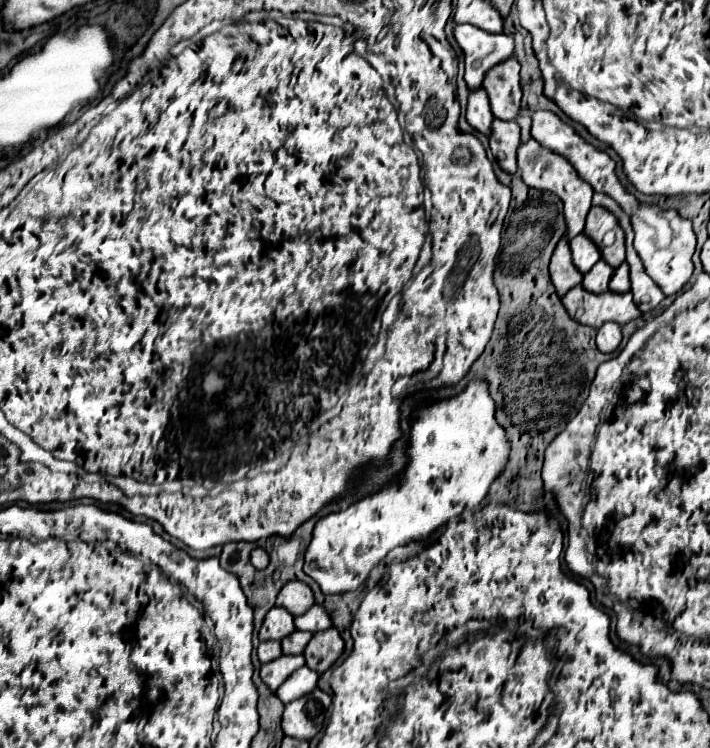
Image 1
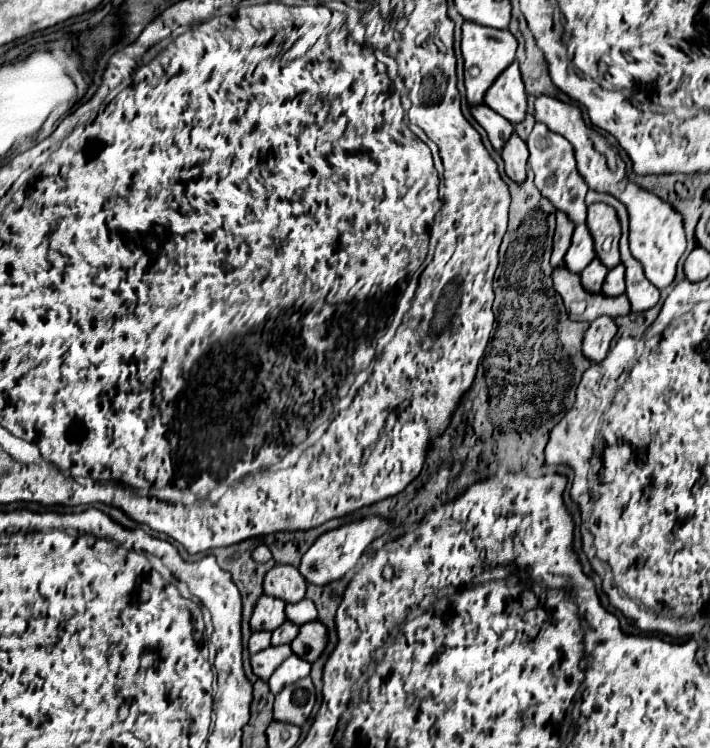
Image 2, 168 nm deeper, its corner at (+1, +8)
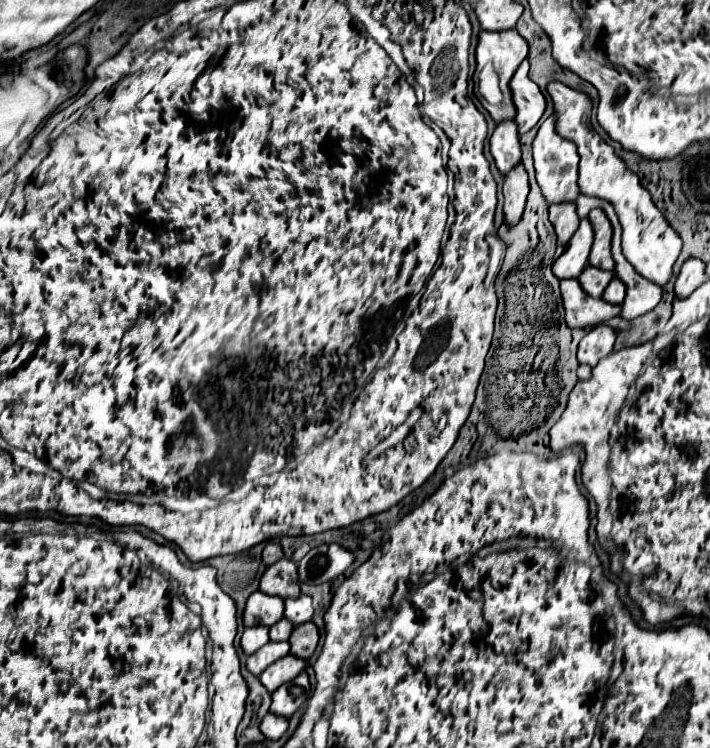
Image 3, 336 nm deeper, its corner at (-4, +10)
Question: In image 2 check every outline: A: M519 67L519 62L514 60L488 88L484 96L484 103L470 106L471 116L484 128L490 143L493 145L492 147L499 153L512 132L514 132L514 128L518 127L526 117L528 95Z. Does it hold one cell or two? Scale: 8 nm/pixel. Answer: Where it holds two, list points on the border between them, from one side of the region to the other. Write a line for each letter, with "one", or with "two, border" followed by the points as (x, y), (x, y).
A: two, border (483, 103), (486, 103), (516, 126)

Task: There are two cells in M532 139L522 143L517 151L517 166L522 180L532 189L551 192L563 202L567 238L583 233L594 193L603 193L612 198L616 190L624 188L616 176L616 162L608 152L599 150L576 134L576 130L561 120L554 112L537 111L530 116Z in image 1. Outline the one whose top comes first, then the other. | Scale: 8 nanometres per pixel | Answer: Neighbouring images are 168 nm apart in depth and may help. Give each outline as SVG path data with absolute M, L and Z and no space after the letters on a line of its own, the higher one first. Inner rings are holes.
M537 111L529 119L532 121L531 138L537 140L549 150L556 151L557 154L565 155L566 159L576 169L580 178L588 182L595 193L603 193L610 196L610 190L612 190L612 198L614 198L616 190L624 188L620 184L618 176L616 176L616 162L610 158L608 152L599 150L596 146L589 144L584 138L576 134L576 130L570 124L561 120L554 112Z
M530 139L522 143L517 151L517 166L522 180L532 189L542 192L551 192L563 202L564 220L567 227L567 238L572 239L583 233L588 211L591 208L591 200L594 195L592 186L580 178L574 166L566 159L565 155L557 154L542 146L537 140Z

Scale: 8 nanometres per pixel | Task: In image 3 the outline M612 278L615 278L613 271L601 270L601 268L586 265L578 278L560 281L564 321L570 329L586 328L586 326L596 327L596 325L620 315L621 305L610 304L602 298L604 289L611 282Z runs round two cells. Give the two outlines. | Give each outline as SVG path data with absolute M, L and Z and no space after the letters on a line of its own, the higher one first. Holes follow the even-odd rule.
M586 265L577 280L586 294L589 294L592 298L602 298L604 289L612 278L615 278L613 271Z
M577 278L560 281L564 321L570 329L586 328L619 316L621 305L610 304L603 298L592 298L584 292Z

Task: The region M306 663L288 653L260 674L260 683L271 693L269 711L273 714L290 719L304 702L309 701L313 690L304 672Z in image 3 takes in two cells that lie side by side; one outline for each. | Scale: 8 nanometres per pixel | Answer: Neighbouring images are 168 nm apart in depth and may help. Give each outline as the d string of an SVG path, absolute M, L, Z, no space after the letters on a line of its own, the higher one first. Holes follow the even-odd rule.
M288 653L288 655L270 664L270 666L260 674L260 683L269 693L275 692L282 684L293 680L297 674L304 671L304 667L307 665L306 663L305 660L301 660L301 658Z
M302 671L297 674L296 678L285 682L275 692L271 692L269 711L290 719L304 702L309 701L312 693L313 690L311 689L308 674Z

